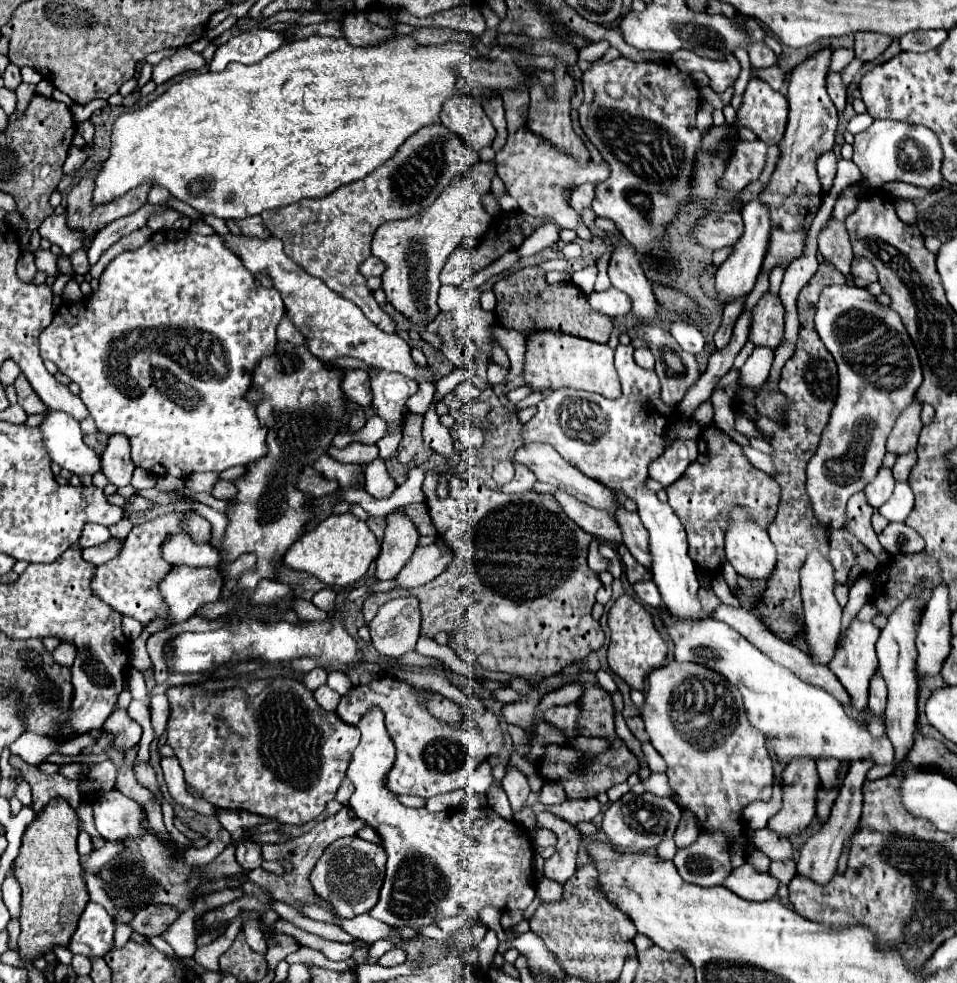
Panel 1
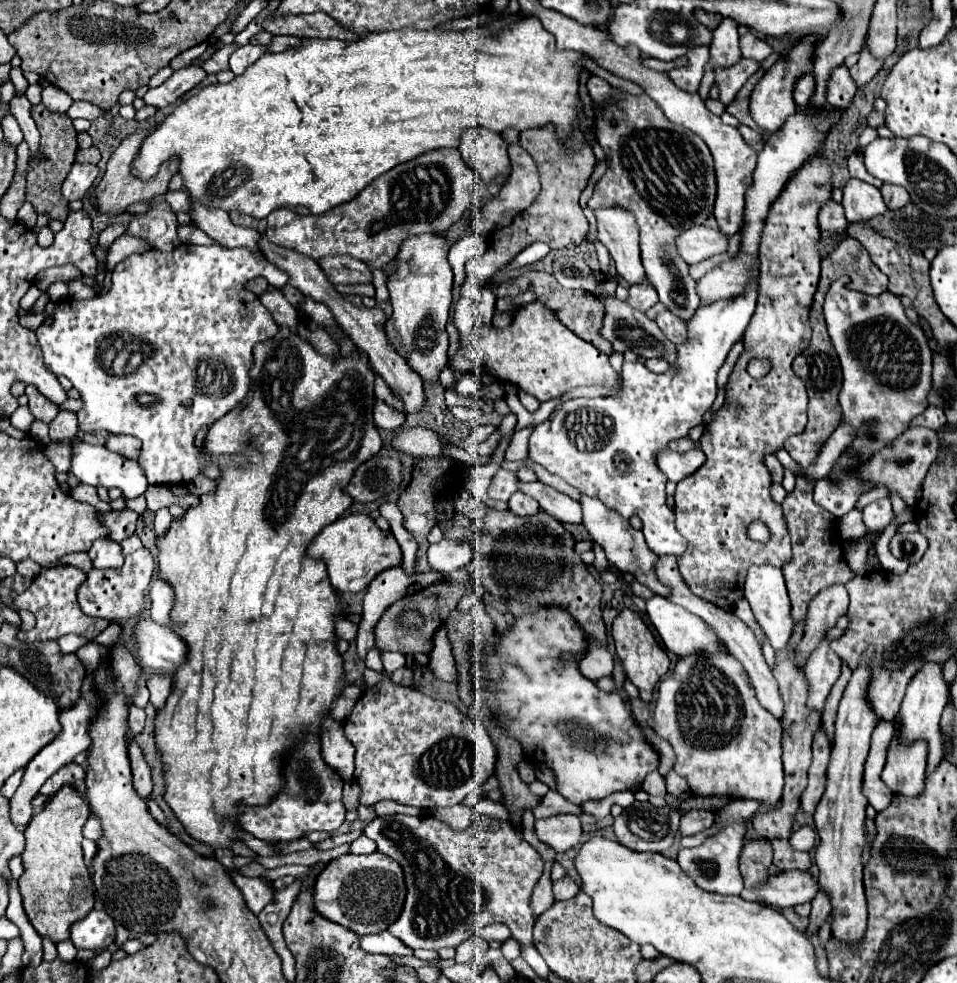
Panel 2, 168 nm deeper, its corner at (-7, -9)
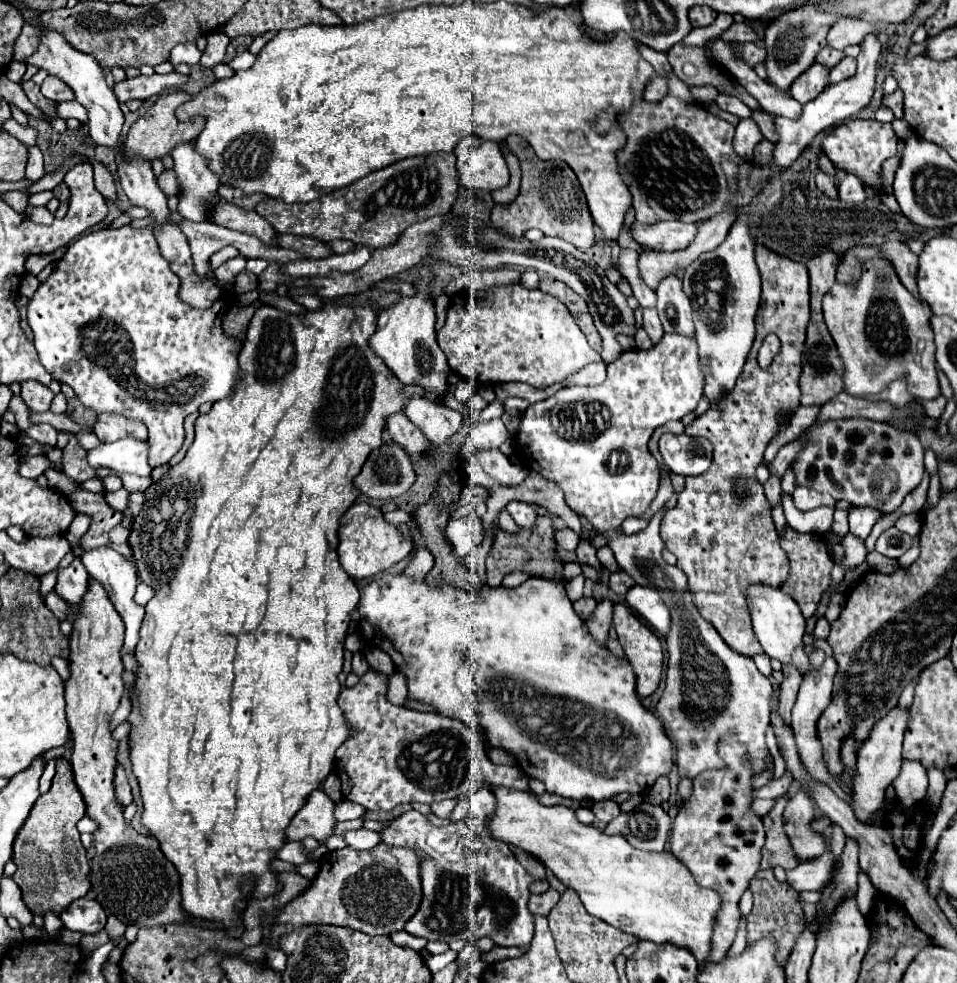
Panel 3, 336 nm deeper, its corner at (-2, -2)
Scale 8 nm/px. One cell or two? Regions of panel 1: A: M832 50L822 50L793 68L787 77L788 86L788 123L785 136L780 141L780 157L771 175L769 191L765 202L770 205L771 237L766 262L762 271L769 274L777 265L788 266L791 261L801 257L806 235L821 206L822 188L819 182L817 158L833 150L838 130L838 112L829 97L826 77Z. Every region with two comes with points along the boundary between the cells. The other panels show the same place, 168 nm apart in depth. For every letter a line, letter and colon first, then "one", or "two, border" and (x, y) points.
A: one

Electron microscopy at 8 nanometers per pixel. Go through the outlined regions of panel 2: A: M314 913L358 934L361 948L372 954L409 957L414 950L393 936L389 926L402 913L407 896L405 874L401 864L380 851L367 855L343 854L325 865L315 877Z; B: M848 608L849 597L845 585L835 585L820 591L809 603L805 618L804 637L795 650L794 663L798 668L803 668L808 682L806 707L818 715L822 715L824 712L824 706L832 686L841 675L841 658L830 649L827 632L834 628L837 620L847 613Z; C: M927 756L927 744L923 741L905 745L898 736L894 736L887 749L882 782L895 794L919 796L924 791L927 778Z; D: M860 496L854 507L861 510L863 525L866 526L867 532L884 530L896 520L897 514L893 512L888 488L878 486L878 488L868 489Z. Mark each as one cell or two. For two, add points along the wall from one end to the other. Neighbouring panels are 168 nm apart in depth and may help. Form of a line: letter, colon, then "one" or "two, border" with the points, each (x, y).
A: two, border (388, 929), (373, 934), (359, 937)
B: two, border (826, 637), (819, 642), (817, 647), (808, 656), (803, 668)
C: one
D: two, border (887, 497), (885, 496), (870, 502), (861, 511)

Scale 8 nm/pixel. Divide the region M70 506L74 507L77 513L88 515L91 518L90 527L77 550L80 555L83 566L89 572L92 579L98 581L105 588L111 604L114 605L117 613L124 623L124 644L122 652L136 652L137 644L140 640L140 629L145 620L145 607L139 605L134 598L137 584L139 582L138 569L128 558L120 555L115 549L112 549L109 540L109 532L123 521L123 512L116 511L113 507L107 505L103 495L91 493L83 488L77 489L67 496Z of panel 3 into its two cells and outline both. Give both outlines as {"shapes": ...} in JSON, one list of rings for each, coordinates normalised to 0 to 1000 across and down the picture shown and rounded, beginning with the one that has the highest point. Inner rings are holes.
{"shapes":[[[[87,496],[73,502],[70,508],[80,522],[89,522],[95,527],[94,536],[85,548],[80,565],[93,558],[115,554],[114,541],[129,530],[129,521],[125,522],[112,514],[108,504],[95,502]]],[[[117,554],[88,561],[84,568],[90,581],[93,582],[93,586],[101,590],[110,598],[116,614],[119,615],[122,624],[129,631],[130,655],[127,663],[142,663],[143,655],[145,655],[146,651],[146,640],[153,626],[152,617],[145,615],[140,608],[145,592],[144,579],[134,568],[129,567],[120,558],[117,558]]]]}

